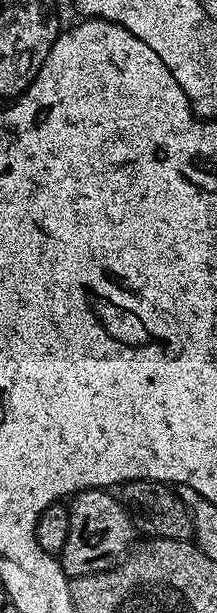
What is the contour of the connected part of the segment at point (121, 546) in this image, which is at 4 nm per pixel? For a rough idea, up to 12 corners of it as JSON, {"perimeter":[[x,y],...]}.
{"perimeter":[[111,490],[71,496],[59,553],[69,580],[123,557],[137,528]]}

